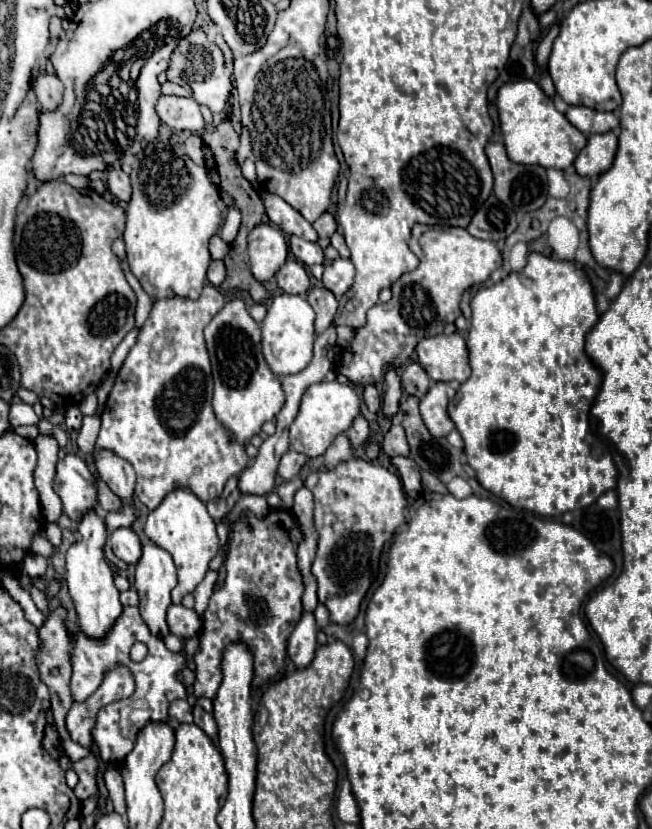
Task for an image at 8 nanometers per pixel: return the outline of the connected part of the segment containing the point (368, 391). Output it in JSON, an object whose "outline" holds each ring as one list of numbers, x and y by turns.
{"outline":[[366,386,364,388,364,402,366,402,370,412,378,412,380,410,380,392,376,390,376,386]]}

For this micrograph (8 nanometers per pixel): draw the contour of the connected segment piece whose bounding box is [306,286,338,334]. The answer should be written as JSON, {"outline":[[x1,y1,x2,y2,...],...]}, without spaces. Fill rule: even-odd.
{"outline":[[322,286,310,288,310,292,306,296,308,296,310,306,316,312,316,332,320,334,320,332,324,332,332,324,332,318,336,314,338,302,336,302,334,294,330,290,322,288]]}

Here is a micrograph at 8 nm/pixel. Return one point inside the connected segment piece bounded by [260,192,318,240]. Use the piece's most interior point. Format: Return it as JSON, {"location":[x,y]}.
{"location":[280,213]}

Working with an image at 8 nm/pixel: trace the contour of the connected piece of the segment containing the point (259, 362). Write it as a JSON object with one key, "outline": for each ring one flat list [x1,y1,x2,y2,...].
{"outline":[[234,298,226,302,224,308,210,320,204,330,204,338,214,372,212,406,216,418,236,436,240,444,244,444,260,432,266,420,274,420,284,404,280,378,268,368,262,354,260,324,248,314,246,304,240,298]]}

